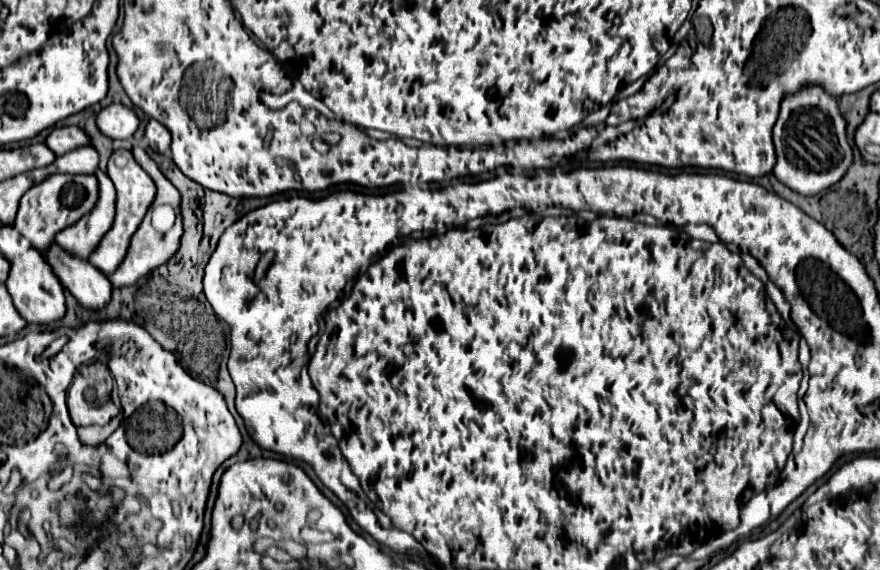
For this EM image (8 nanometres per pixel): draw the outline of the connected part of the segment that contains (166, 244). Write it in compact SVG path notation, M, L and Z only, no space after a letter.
M148 212L132 236L126 258L116 268L116 272L108 274L108 280L112 282L112 286L114 288L130 286L144 274L152 272L156 266L168 262L180 246L180 236L182 236L180 218L176 218L176 224L166 234L160 234L152 228L150 212Z

